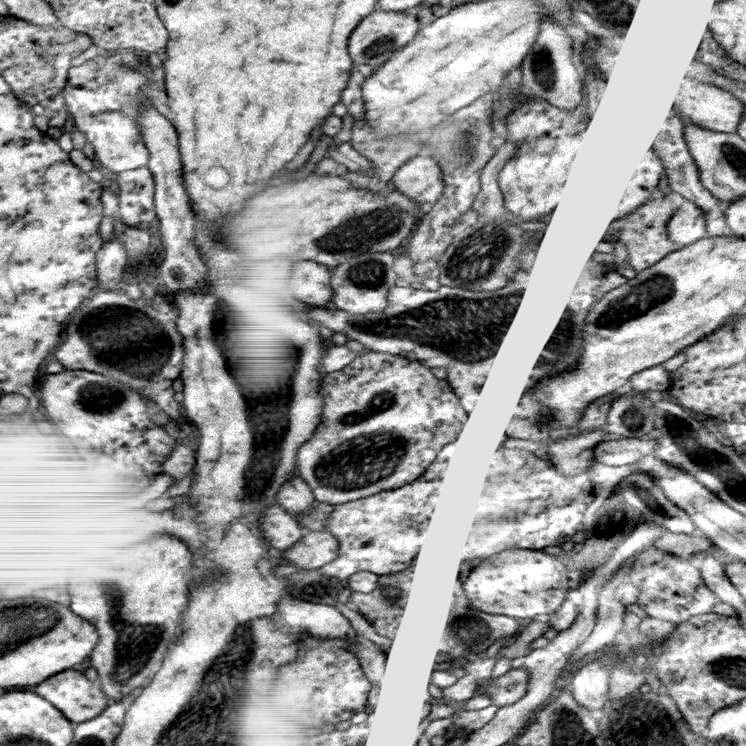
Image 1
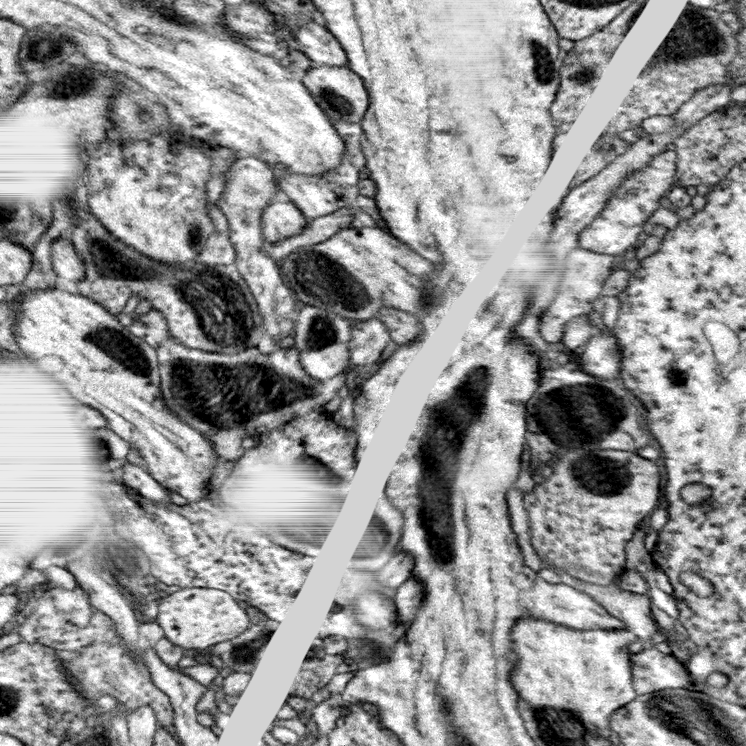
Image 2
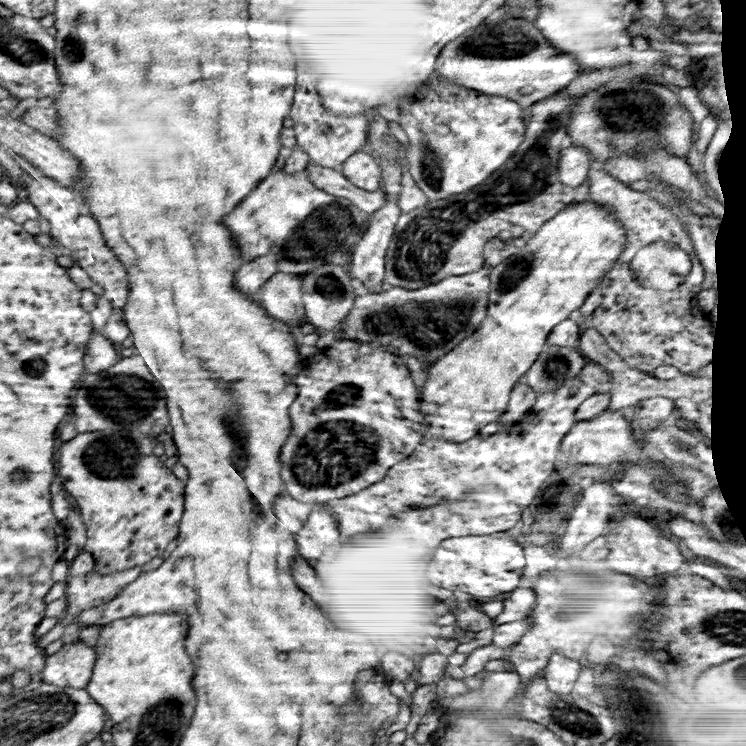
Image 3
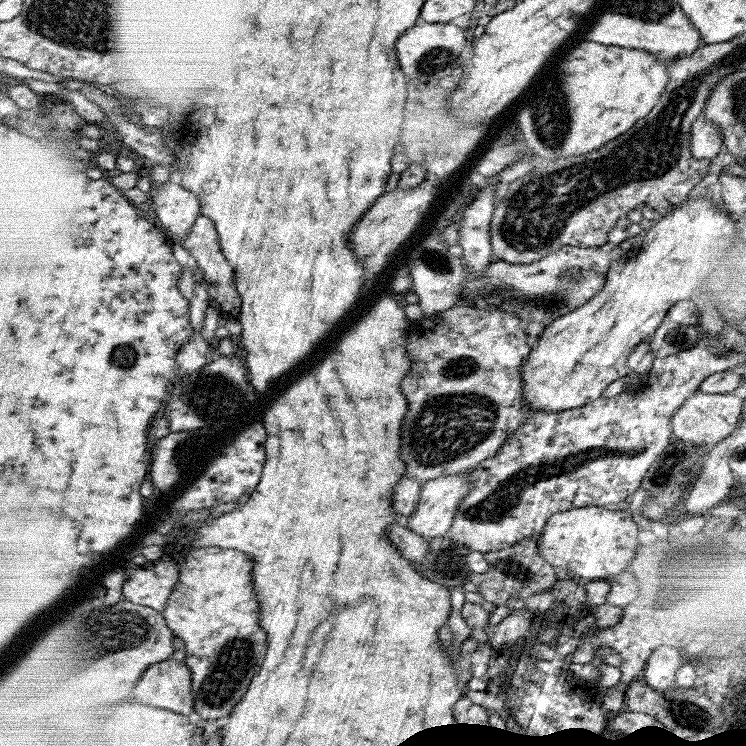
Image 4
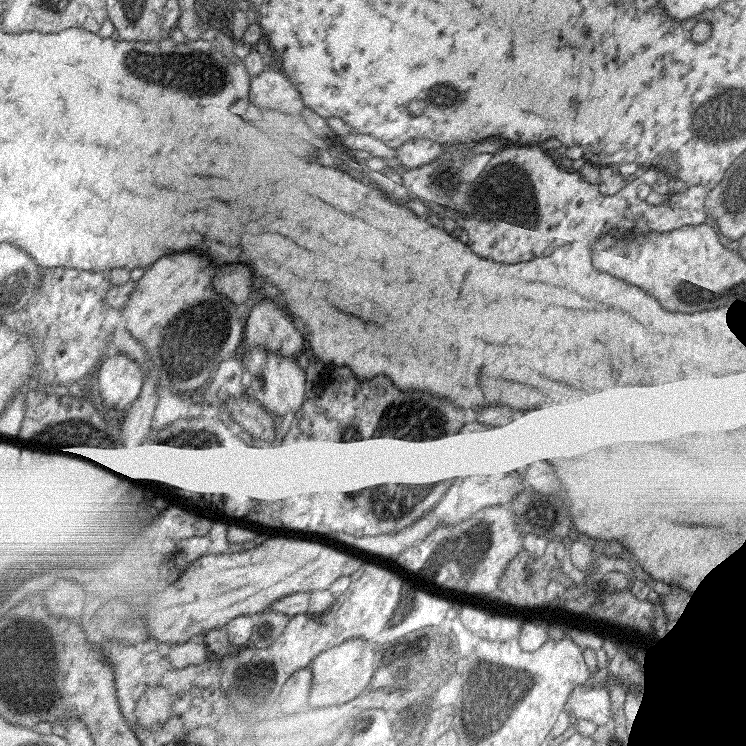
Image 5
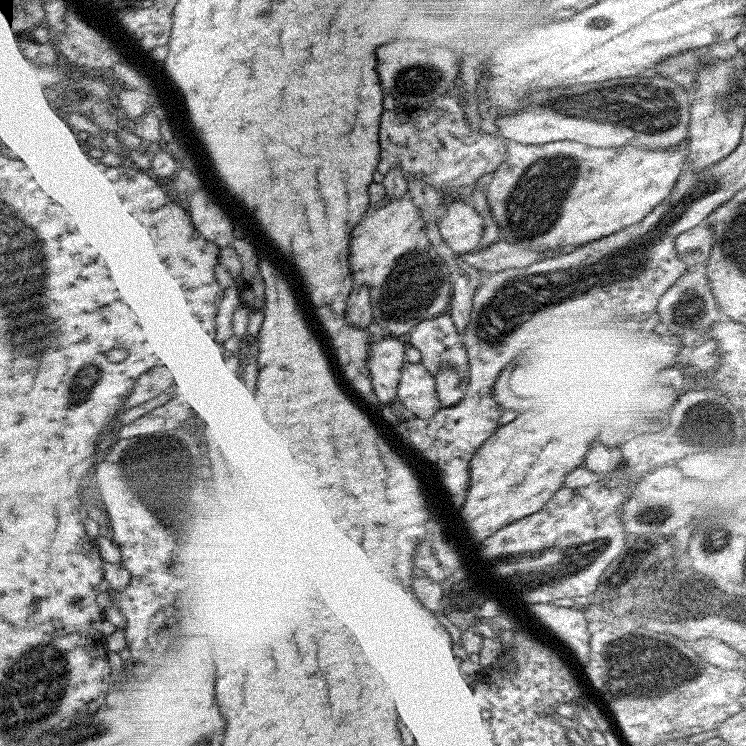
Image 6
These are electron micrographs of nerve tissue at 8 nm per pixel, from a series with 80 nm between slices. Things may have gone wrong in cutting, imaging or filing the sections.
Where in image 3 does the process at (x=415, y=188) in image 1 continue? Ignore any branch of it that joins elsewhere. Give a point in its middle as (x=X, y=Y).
(x=364, y=170)

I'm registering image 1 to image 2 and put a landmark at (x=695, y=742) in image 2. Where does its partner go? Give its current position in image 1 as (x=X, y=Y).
(x=11, y=651)

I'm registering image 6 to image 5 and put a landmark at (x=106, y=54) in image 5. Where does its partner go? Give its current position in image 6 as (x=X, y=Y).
(x=177, y=58)

